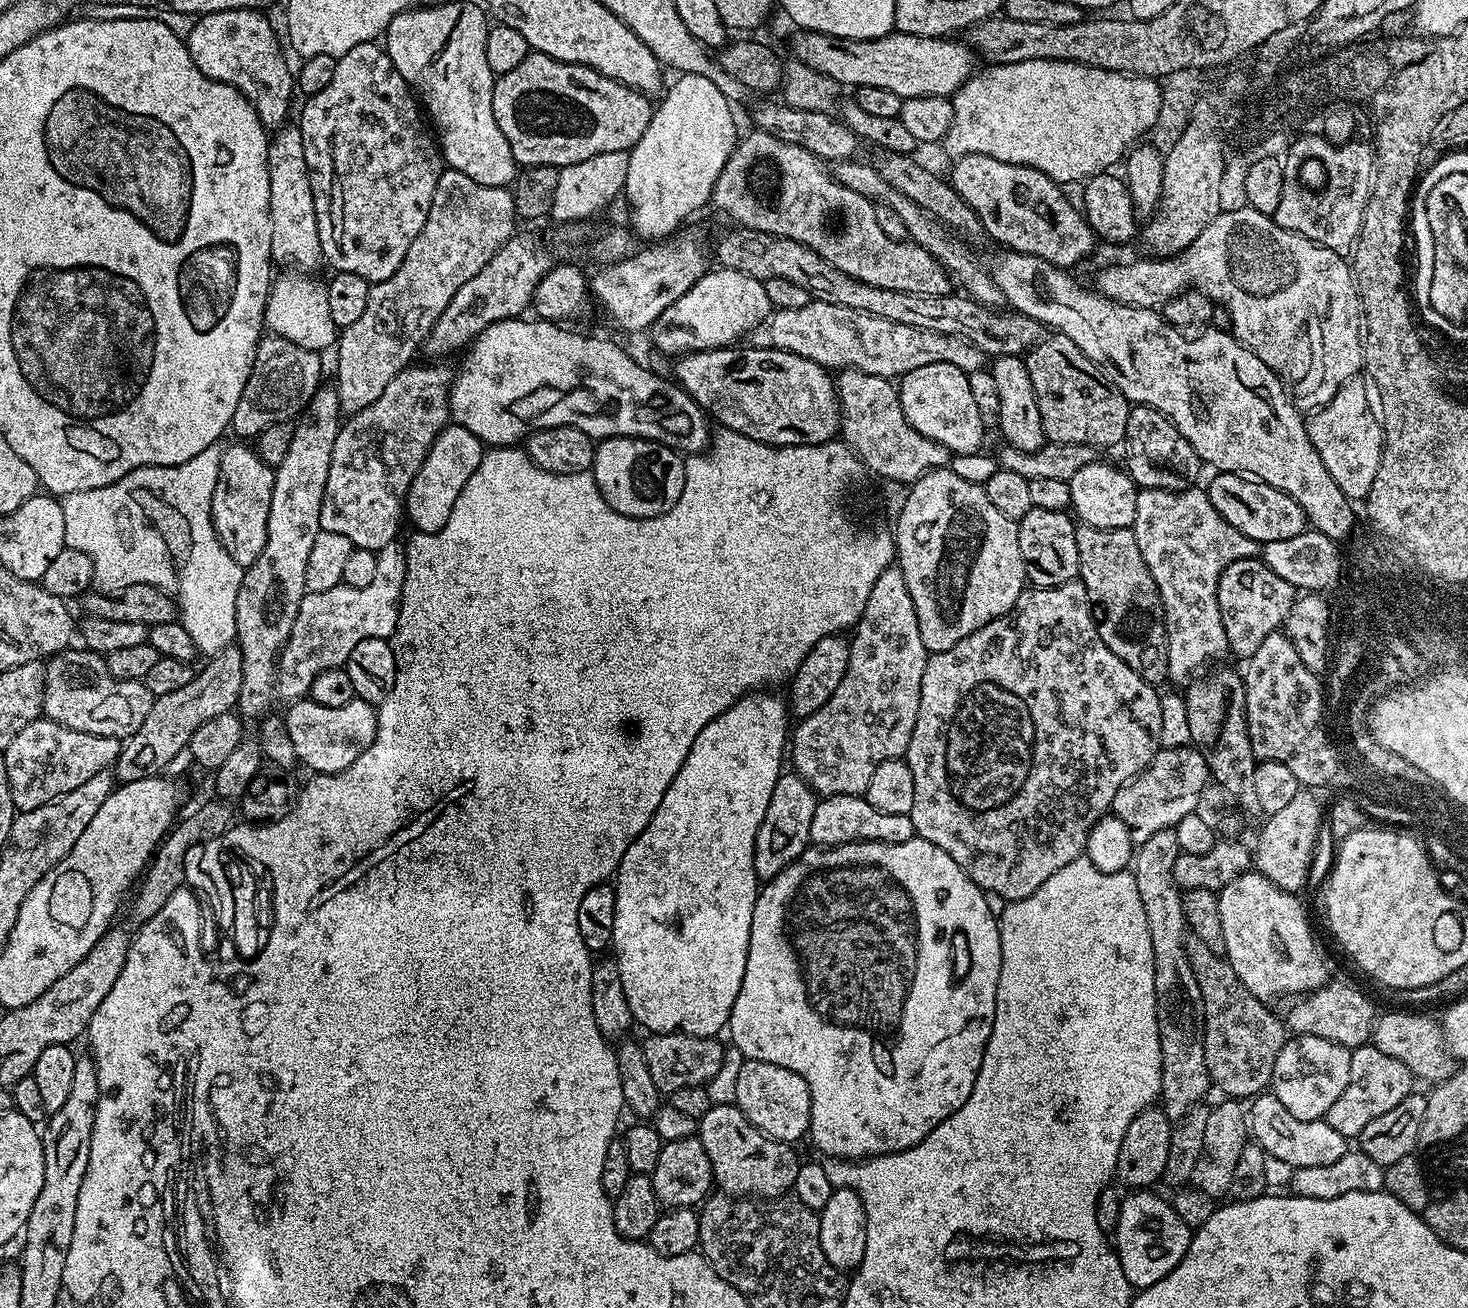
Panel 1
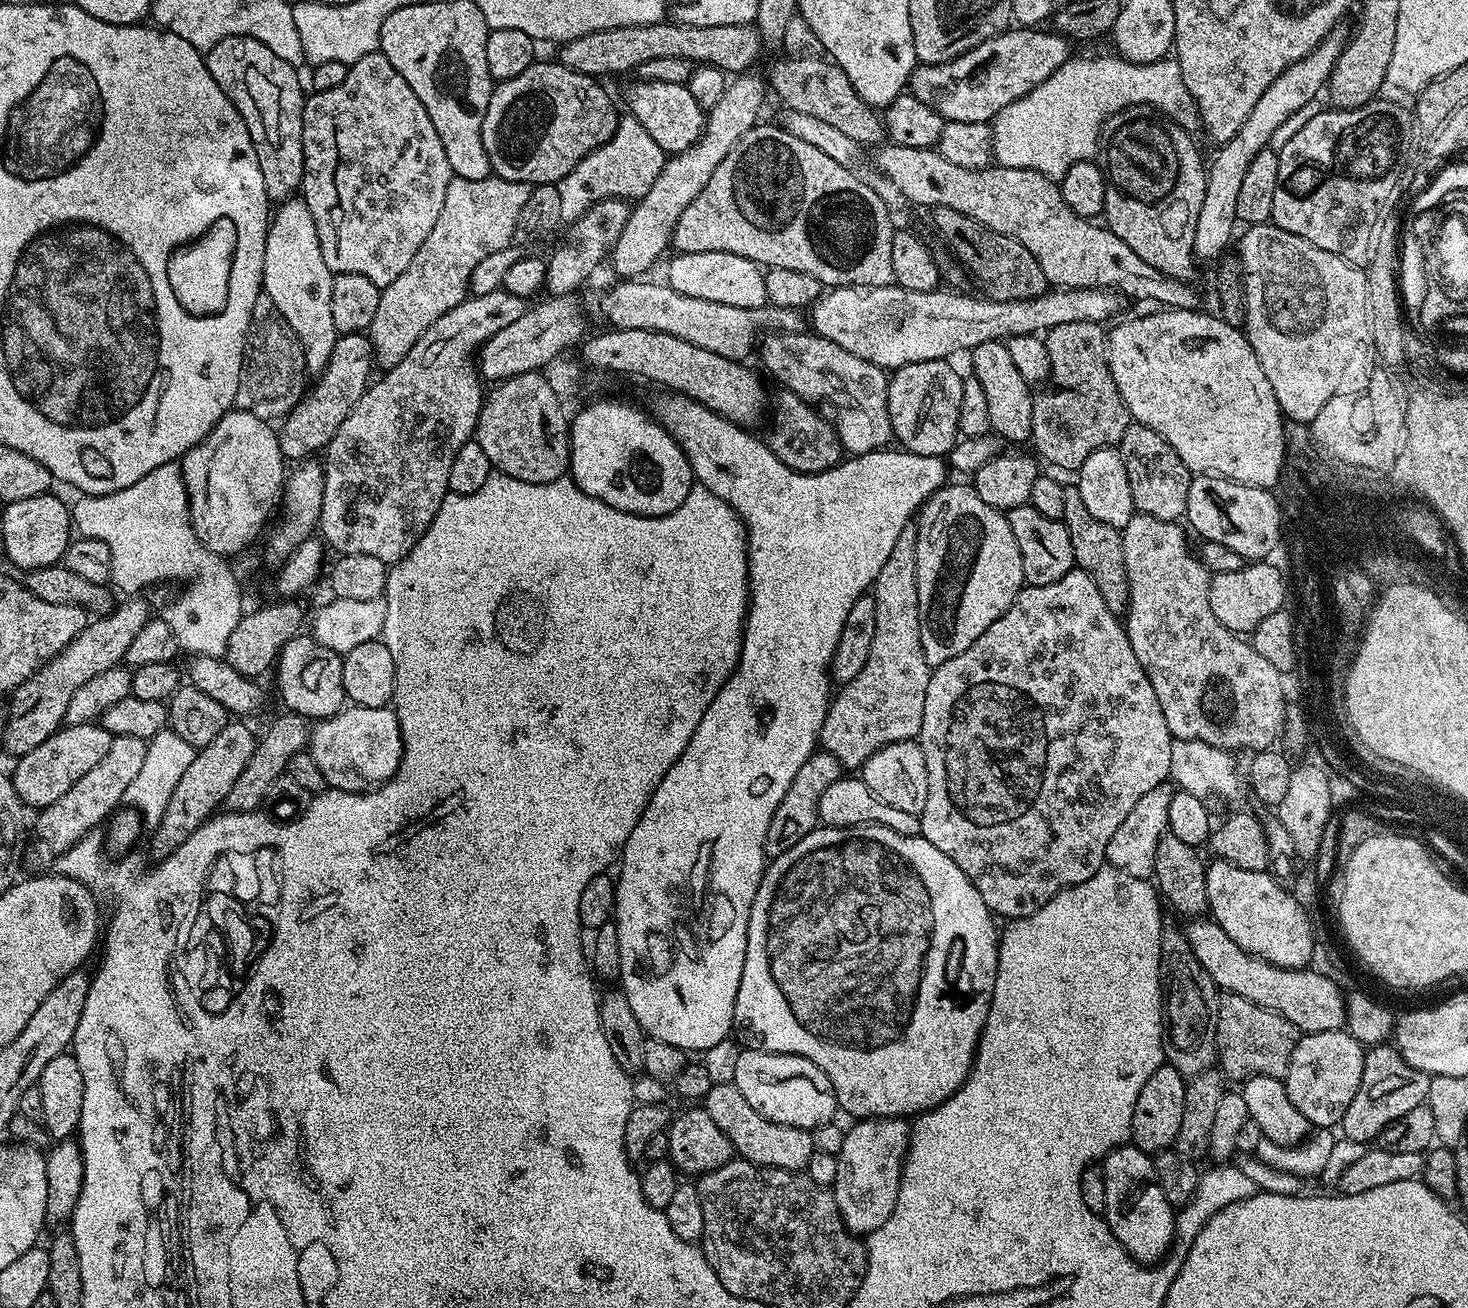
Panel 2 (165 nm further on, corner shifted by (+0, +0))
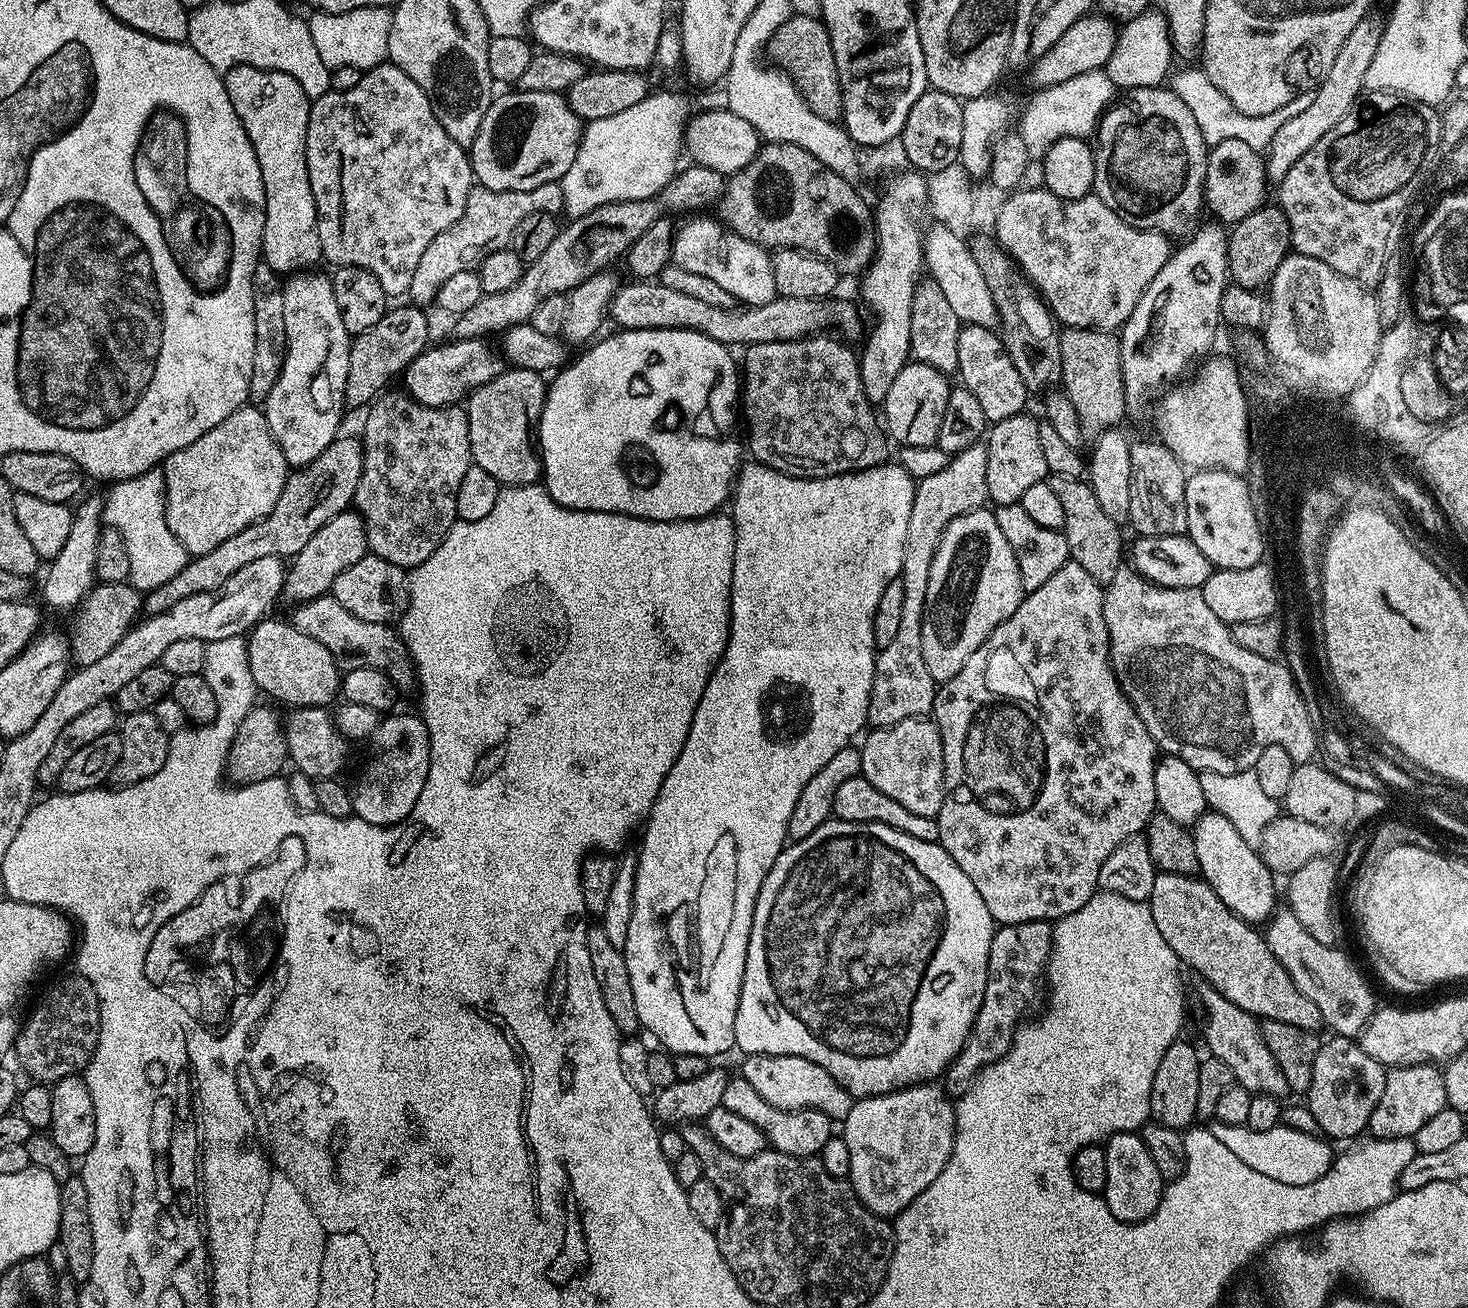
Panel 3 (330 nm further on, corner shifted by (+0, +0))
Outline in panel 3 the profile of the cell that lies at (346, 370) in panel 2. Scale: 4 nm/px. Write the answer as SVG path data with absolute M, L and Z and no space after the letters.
M420 306L408 308L389 307L370 330L355 333L349 343L350 370L344 387L344 403L350 409L371 405L378 393L385 387L391 376L399 377L418 354L429 347L428 320L424 317L425 309Z

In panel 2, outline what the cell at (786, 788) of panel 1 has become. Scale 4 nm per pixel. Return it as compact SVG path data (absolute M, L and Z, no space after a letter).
M817 750L810 758L806 758L806 762L802 762L802 767L799 768L798 774L794 774L794 782L790 782L778 810L774 810L774 818L770 818L770 830L766 830L764 841L765 857L775 858L786 854L790 846L802 842L806 834L816 829L820 819L818 802L822 798L822 793L826 786L834 786L834 782L841 779L841 776L840 764L826 751Z

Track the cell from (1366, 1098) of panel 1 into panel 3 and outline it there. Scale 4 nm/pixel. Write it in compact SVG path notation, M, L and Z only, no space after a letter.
M1435 1063L1405 1064L1404 1067L1389 1067L1384 1074L1382 1096L1374 1106L1368 1118L1367 1131L1378 1140L1393 1140L1394 1138L1412 1138L1420 1127L1434 1117L1438 1111L1446 1107L1446 1088L1444 1086L1444 1073Z

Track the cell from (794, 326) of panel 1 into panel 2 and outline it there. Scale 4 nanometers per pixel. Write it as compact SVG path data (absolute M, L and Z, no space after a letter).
M632 278L619 281L620 284L601 296L598 306L611 327L658 330L659 333L673 334L691 345L710 350L719 357L739 361L747 359L750 350L755 349L754 332L759 328L794 332L801 327L801 313L790 308L726 306L725 303L710 302L709 299L691 298L674 290L666 282L646 281Z

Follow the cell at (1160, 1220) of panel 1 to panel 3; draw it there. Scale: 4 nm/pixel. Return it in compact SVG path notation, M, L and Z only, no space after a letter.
M1115 1132L1103 1145L1106 1160L1106 1182L1103 1197L1115 1220L1135 1222L1144 1220L1158 1206L1165 1181L1160 1175L1154 1158L1146 1150L1144 1141L1136 1132Z

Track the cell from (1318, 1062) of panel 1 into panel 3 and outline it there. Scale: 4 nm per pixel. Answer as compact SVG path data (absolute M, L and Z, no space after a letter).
M1333 1035L1331 1039L1332 1040L1326 1041L1325 1044L1323 1041L1323 1043L1321 1043L1316 1049L1316 1057L1313 1060L1312 1073L1310 1074L1310 1084L1306 1093L1306 1099L1308 1099L1308 1112L1313 1116L1314 1119L1316 1119L1317 1126L1321 1128L1319 1131L1323 1133L1325 1137L1333 1138L1332 1136L1337 1136L1337 1138L1340 1140L1346 1139L1347 1136L1357 1135L1356 1137L1359 1137L1361 1135L1359 1132L1361 1131L1363 1133L1365 1129L1367 1129L1368 1118L1372 1113L1374 1106L1378 1102L1378 1098L1382 1096L1382 1086L1384 1085L1384 1074L1386 1068L1383 1066L1383 1064L1379 1064L1374 1060L1374 1058L1370 1057L1369 1054L1366 1054L1366 1051L1360 1048L1359 1043L1357 1043L1355 1039L1349 1038L1347 1036L1337 1035Z

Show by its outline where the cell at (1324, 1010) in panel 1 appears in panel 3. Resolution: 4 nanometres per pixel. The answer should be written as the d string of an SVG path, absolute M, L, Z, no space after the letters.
M1160 872L1154 878L1154 890L1146 903L1154 914L1154 926L1158 926L1163 947L1171 955L1178 957L1181 965L1188 967L1189 964L1201 976L1199 979L1218 990L1222 998L1234 1002L1234 1006L1246 1010L1261 1021L1290 1022L1290 1026L1298 1026L1310 1033L1315 1033L1316 1027L1321 1027L1318 1006L1314 1006L1314 1002L1310 1002L1310 998L1306 998L1306 994L1302 994L1298 986L1294 986L1284 967L1277 962L1274 954L1270 954L1263 935L1253 925L1235 916L1199 875L1183 876L1173 872Z

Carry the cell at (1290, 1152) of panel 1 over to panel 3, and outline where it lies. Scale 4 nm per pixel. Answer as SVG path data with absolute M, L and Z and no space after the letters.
M1201 983L1199 987L1200 1004L1204 1007L1204 1028L1208 1031L1207 1051L1226 1062L1226 1066L1230 1066L1232 1071L1233 1081L1242 1085L1248 1092L1257 1096L1277 1098L1289 1095L1286 1074L1282 1074L1278 1062L1274 1062L1274 1054L1270 1054L1261 1038L1257 1017L1234 1006L1234 1002L1222 998L1222 994L1218 994L1218 990L1214 990L1209 984Z

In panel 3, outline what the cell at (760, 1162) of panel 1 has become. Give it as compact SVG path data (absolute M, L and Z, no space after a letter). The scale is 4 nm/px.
M739 1074L733 1075L730 1083L726 1086L722 1107L726 1110L734 1110L734 1114L742 1114L742 1118L746 1118L746 1122L756 1124L758 1130L764 1132L764 1136L770 1142L771 1147L779 1150L782 1154L819 1157L820 1148L826 1146L830 1135L830 1129L828 1129L830 1121L826 1114L822 1114L822 1110L772 1108L770 1102L766 1102L762 1098L762 1094L758 1094L754 1090L754 1086L750 1086L746 1082L746 1078Z

